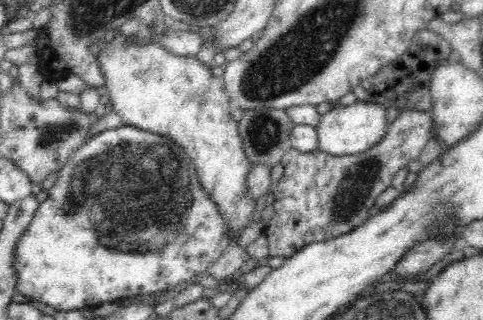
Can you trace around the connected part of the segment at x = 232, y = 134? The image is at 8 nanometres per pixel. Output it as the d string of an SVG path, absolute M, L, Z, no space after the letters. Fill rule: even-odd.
M115 32L108 44L100 47L94 56L101 67L101 76L105 78L103 86L107 89L111 110L118 113L122 123L167 136L185 148L185 153L193 158L193 165L197 168L197 175L205 192L209 193L217 208L223 212L225 220L229 222L229 234L249 225L249 216L255 201L246 196L244 187L247 172L252 165L246 160L241 146L238 121L231 116L229 96L222 81L213 75L212 67L203 64L197 55L175 55L161 44L158 37L153 37L153 41L137 41L123 32Z

